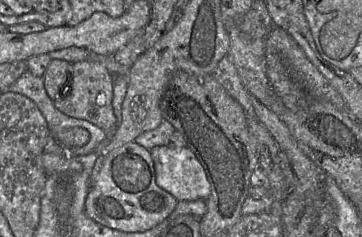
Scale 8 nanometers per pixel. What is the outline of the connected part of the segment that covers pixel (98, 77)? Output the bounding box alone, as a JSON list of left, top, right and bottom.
[53,60,117,135]

